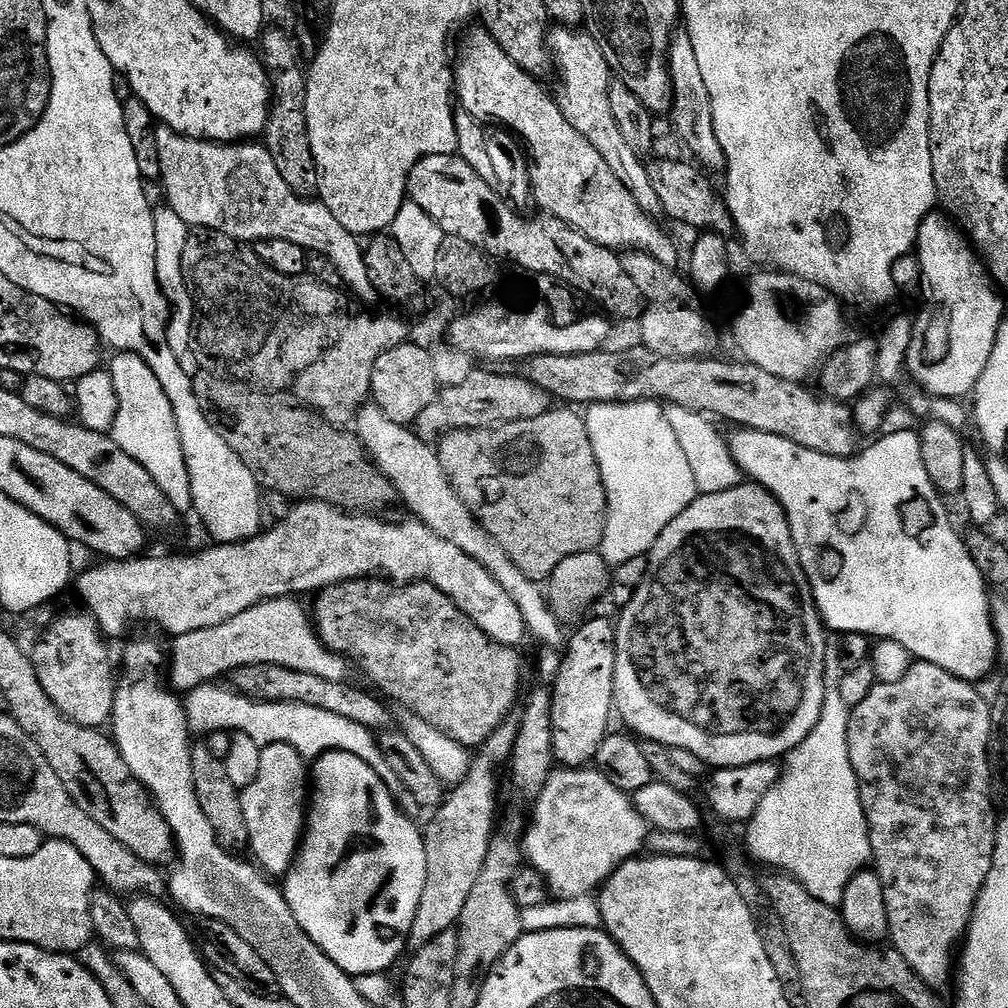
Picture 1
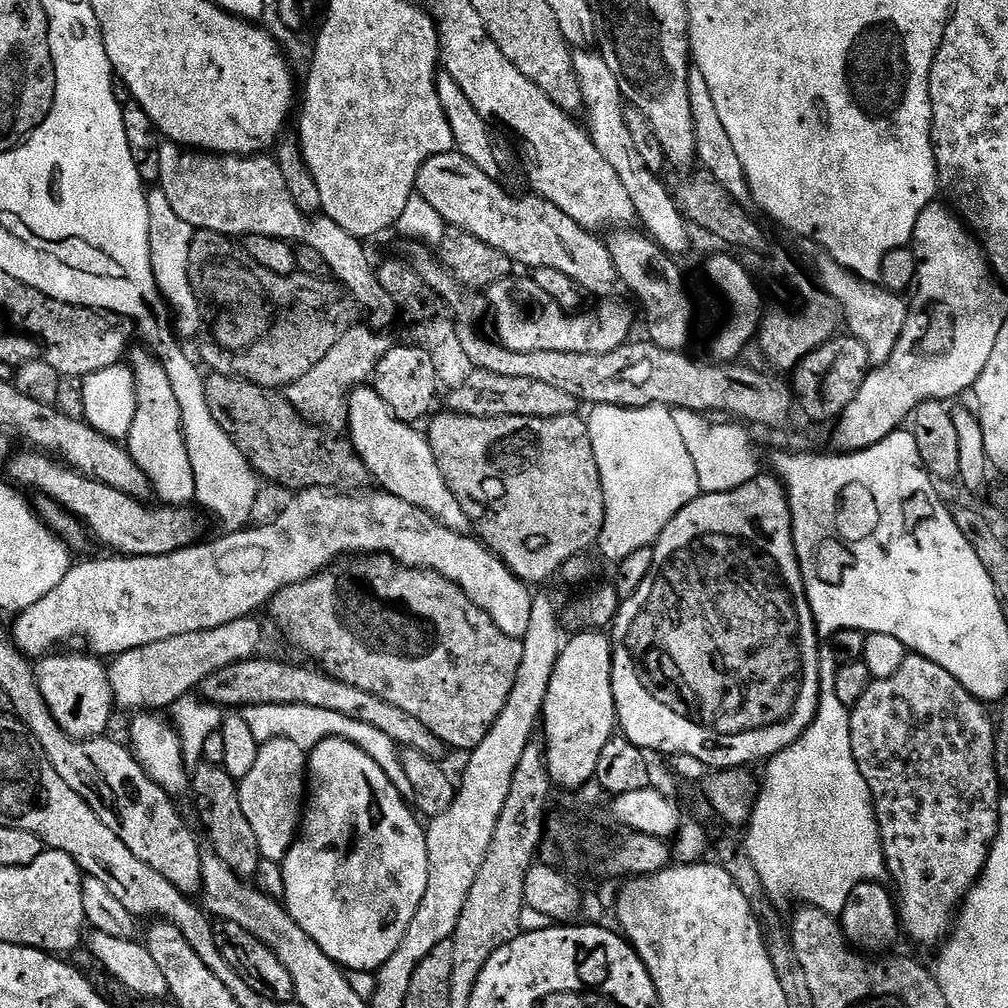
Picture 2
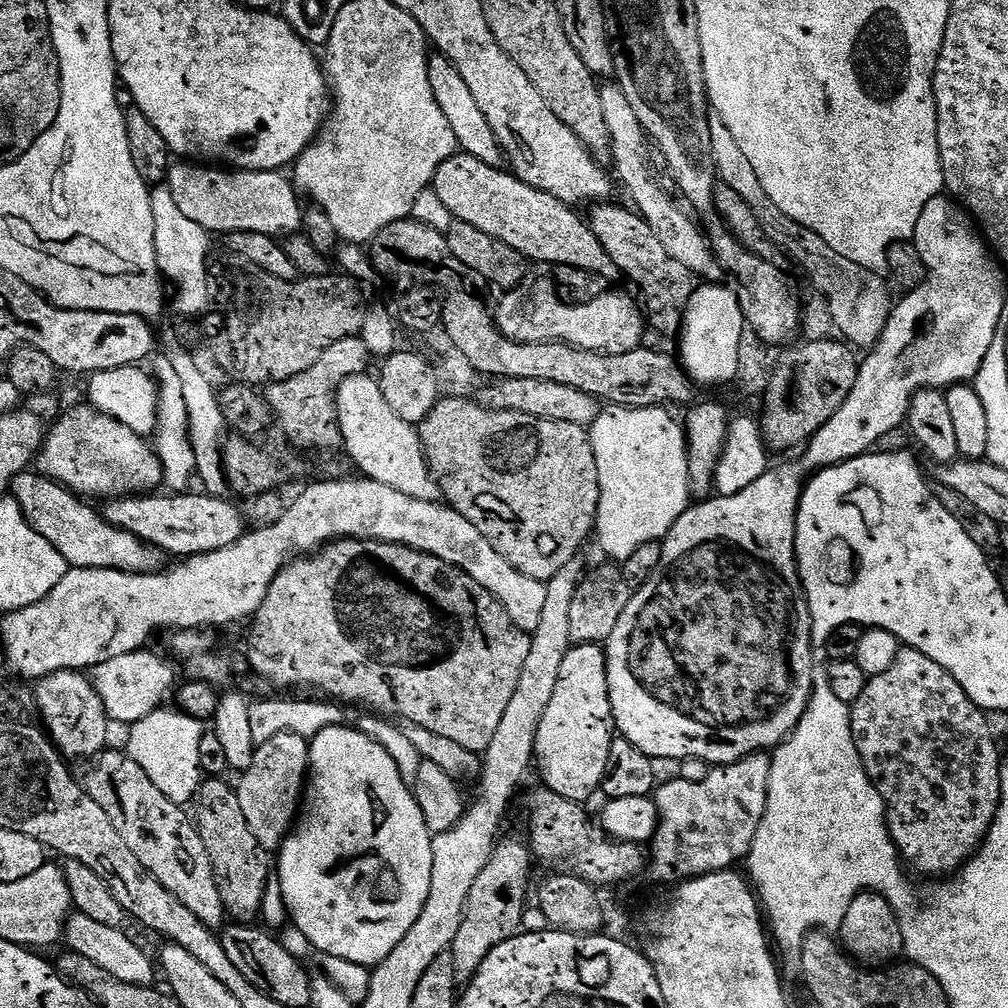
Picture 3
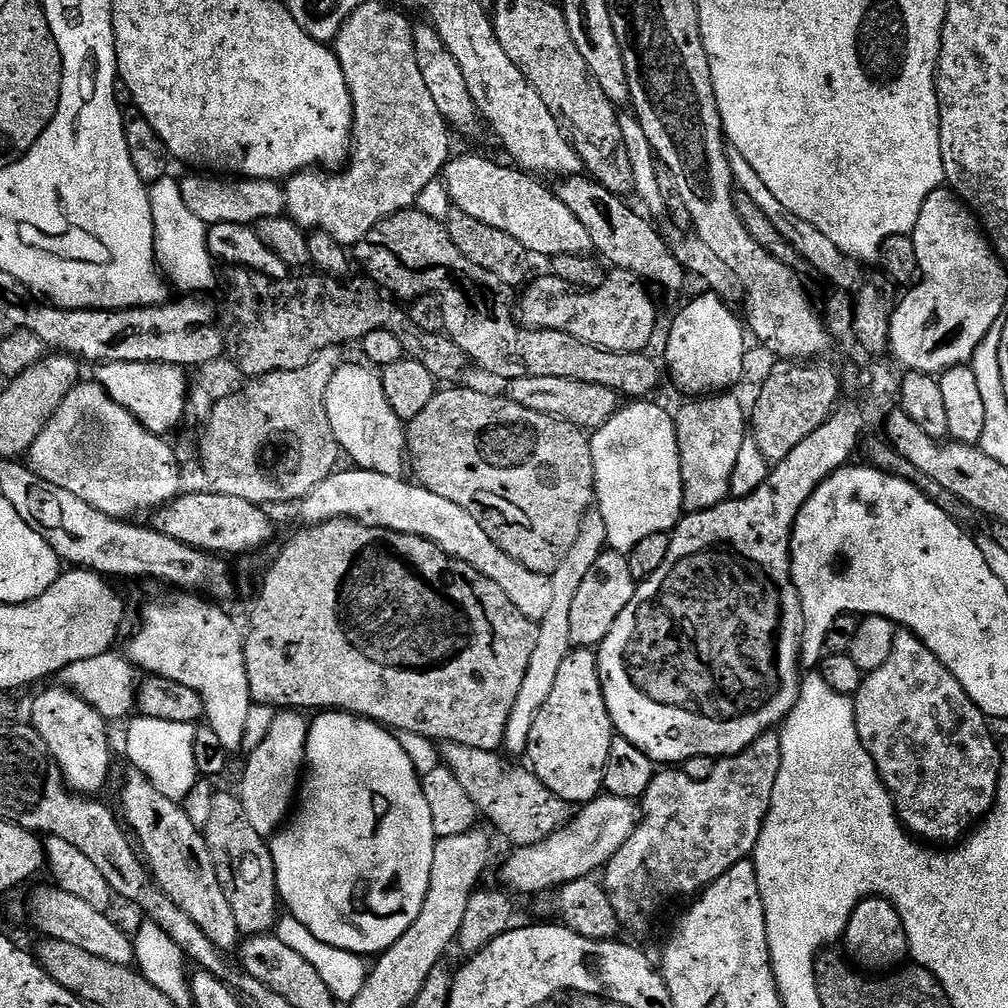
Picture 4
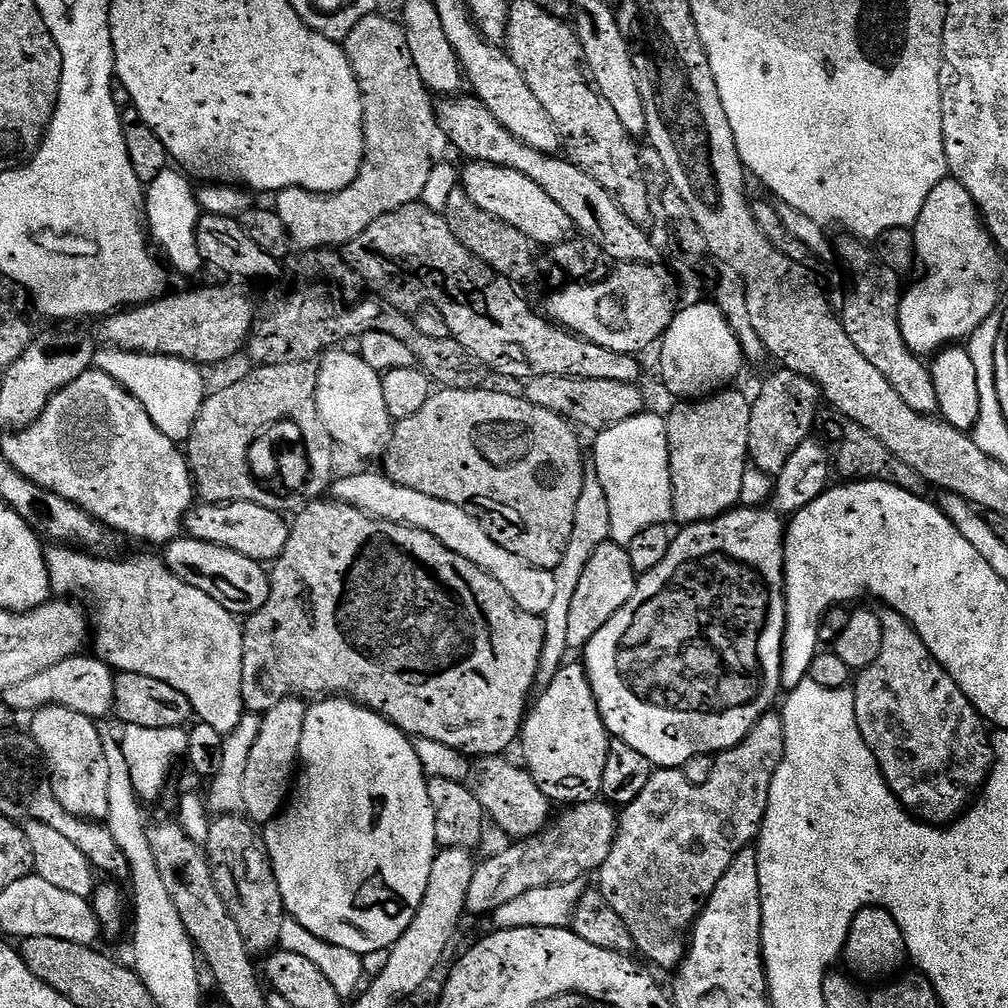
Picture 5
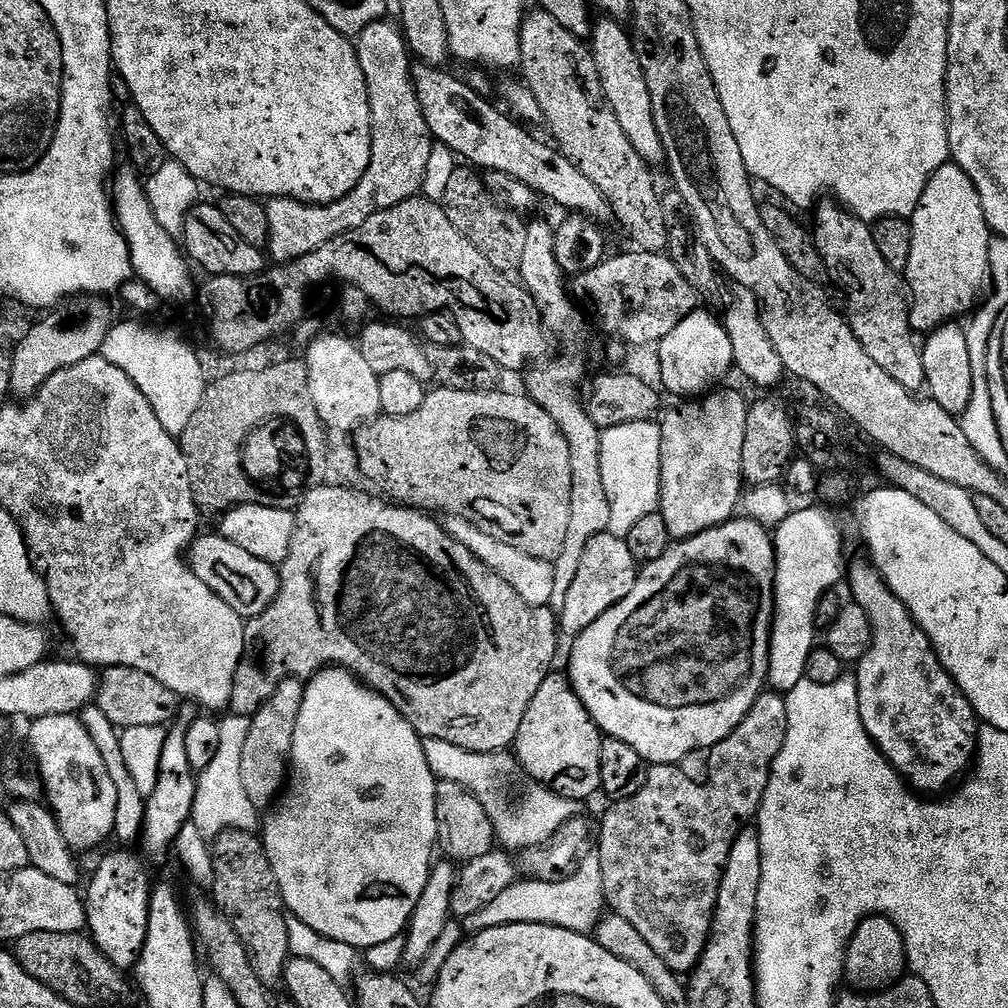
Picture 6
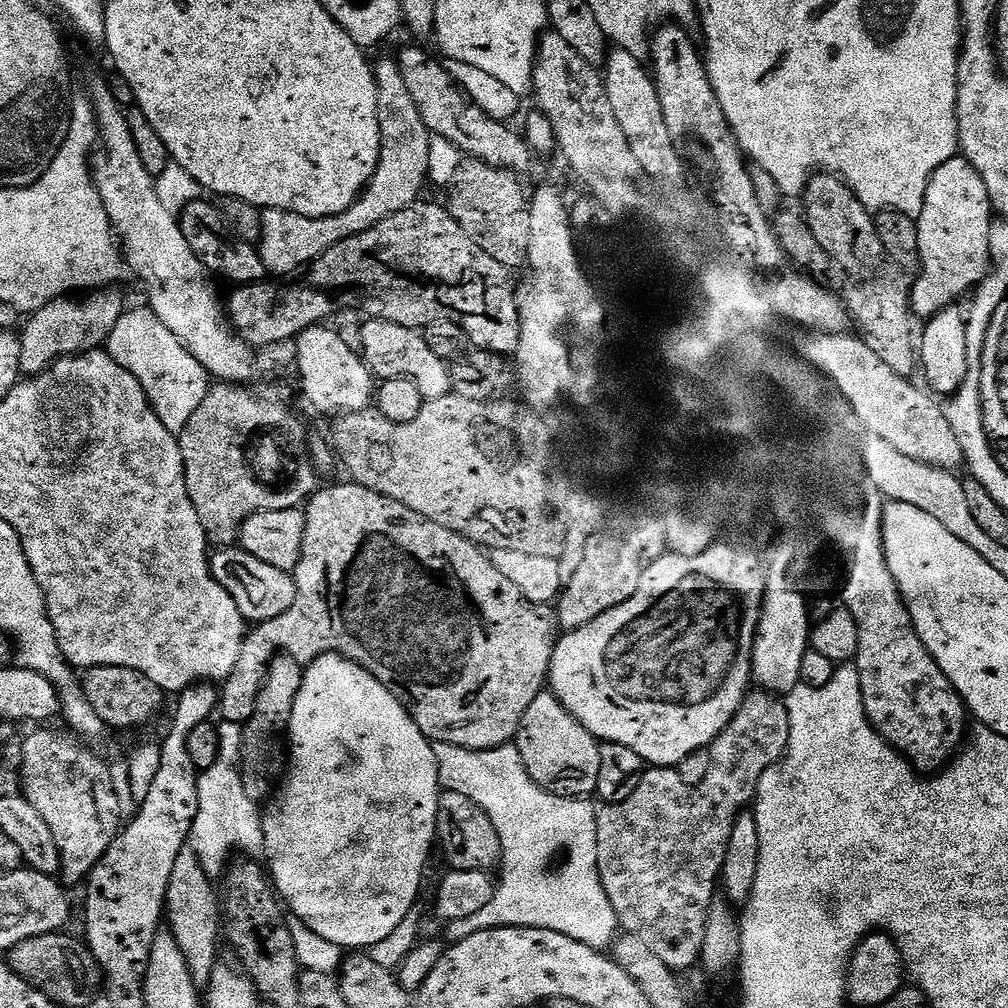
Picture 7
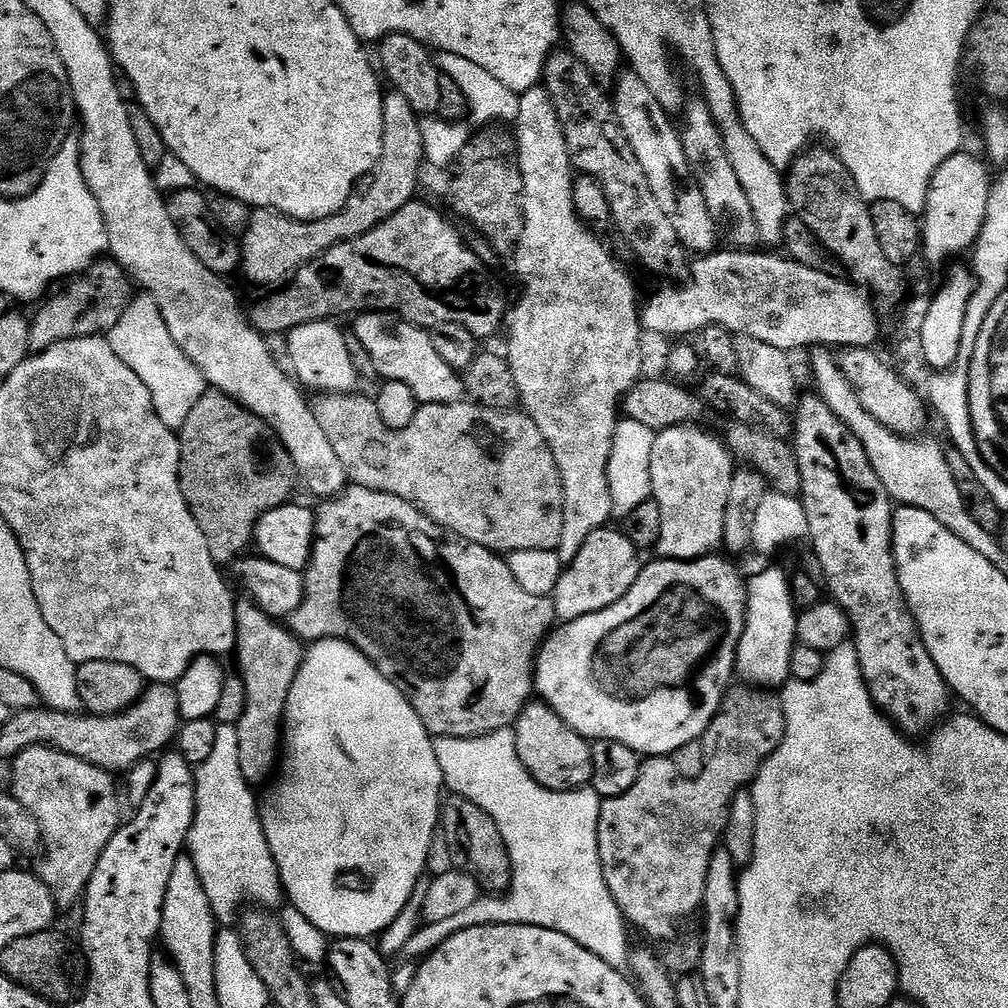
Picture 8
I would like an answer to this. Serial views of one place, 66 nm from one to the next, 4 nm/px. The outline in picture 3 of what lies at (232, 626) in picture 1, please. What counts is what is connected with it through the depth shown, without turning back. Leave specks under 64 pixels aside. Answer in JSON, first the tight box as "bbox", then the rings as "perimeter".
{"bbox":[90,650,176,726],"perimeter":[[[141,650],[122,654],[119,658],[110,658],[110,662],[102,662],[97,668],[91,669],[90,679],[94,690],[98,690],[98,698],[102,698],[104,713],[109,721],[131,726],[146,718],[151,712],[157,711],[160,704],[168,696],[172,687],[175,689],[176,668],[167,655],[159,656],[156,652]]]}

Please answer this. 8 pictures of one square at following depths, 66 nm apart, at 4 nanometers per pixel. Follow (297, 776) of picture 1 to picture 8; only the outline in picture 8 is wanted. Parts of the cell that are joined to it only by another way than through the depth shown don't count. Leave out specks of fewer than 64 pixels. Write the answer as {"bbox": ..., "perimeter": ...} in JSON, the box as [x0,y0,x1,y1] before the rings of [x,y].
{"bbox":[234,598,306,786],"perimeter":[[[244,598],[237,603],[234,657],[240,663],[239,679],[246,686],[246,710],[234,727],[238,734],[238,762],[242,766],[242,778],[253,786],[267,785],[277,771],[282,756],[284,711],[290,686],[294,686],[294,678],[299,674],[306,655],[305,645],[280,624],[283,623],[265,614],[251,599]]]}

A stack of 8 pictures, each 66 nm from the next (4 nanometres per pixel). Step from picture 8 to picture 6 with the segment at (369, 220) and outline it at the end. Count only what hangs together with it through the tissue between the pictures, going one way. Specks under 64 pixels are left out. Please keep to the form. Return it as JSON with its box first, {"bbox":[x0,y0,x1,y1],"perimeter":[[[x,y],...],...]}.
{"bbox":[266,22,434,265],"perimeter":[[[377,22],[366,26],[354,43],[362,74],[366,78],[366,90],[370,102],[370,122],[372,123],[372,153],[366,174],[340,200],[333,204],[303,204],[290,198],[273,196],[266,207],[270,218],[267,255],[272,256],[277,265],[287,264],[302,258],[318,246],[337,240],[342,234],[362,226],[366,218],[398,202],[406,202],[424,187],[426,162],[434,147],[432,132],[426,126],[422,106],[418,106],[418,94],[412,81],[413,57],[404,41],[404,33],[395,23]]]}

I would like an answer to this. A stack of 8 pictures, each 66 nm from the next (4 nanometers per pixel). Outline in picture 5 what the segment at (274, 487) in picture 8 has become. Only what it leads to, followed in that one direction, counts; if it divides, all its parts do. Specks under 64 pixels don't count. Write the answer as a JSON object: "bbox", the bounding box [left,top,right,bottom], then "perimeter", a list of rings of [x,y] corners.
{"bbox":[186,360,324,514],"perimeter":[[[316,360],[306,362],[286,362],[285,364],[261,364],[253,367],[243,380],[229,386],[212,395],[205,395],[204,405],[194,422],[194,430],[186,442],[186,459],[188,467],[192,470],[192,483],[197,497],[205,504],[229,504],[230,502],[254,502],[258,506],[266,506],[270,510],[281,514],[293,511],[289,501],[276,500],[276,497],[268,496],[261,491],[261,481],[252,476],[247,462],[247,452],[257,437],[260,436],[256,428],[260,424],[270,429],[268,420],[274,420],[278,416],[292,416],[300,422],[304,430],[310,430],[314,434],[310,440],[320,440],[324,435],[316,432],[316,413],[318,402],[316,401],[316,387],[318,386],[319,363]]]}

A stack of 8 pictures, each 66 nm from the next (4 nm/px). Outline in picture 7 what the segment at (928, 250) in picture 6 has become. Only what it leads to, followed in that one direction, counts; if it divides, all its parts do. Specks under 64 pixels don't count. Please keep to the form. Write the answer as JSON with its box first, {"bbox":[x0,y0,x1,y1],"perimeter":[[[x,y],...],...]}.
{"bbox":[912,155,994,318],"perimeter":[[[963,155],[951,156],[938,170],[934,170],[928,181],[926,198],[922,202],[922,214],[916,220],[918,226],[918,273],[920,277],[912,280],[912,311],[917,317],[931,318],[944,308],[951,307],[959,296],[967,297],[976,289],[990,267],[988,246],[990,230],[994,223],[994,209],[990,202],[990,194],[986,190],[986,182],[982,182],[982,174],[970,166]]]}

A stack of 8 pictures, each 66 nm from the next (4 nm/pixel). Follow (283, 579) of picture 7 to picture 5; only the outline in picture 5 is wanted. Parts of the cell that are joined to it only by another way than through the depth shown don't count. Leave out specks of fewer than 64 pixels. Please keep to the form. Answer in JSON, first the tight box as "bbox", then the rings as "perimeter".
{"bbox":[162,534,270,618],"perimeter":[[[184,534],[163,545],[162,559],[175,576],[182,578],[182,582],[210,594],[218,606],[230,610],[237,618],[247,618],[262,610],[262,606],[266,606],[266,598],[270,598],[269,569],[259,560],[238,554],[238,550],[214,546]]]}

